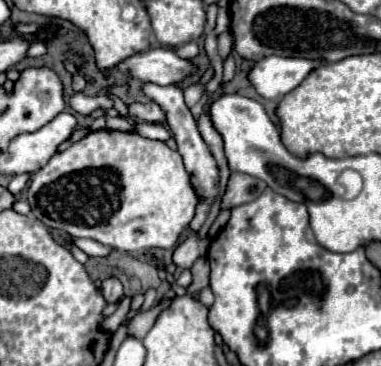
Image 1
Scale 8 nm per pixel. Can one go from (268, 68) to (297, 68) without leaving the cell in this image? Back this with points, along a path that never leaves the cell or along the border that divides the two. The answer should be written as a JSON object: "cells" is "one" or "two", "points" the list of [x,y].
{"cells":"one","points":[[282,68]]}

